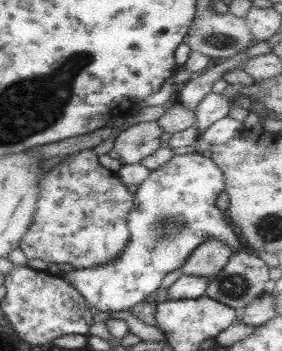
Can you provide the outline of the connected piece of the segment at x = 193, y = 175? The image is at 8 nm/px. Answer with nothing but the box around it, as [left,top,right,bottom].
[64,151,245,311]

